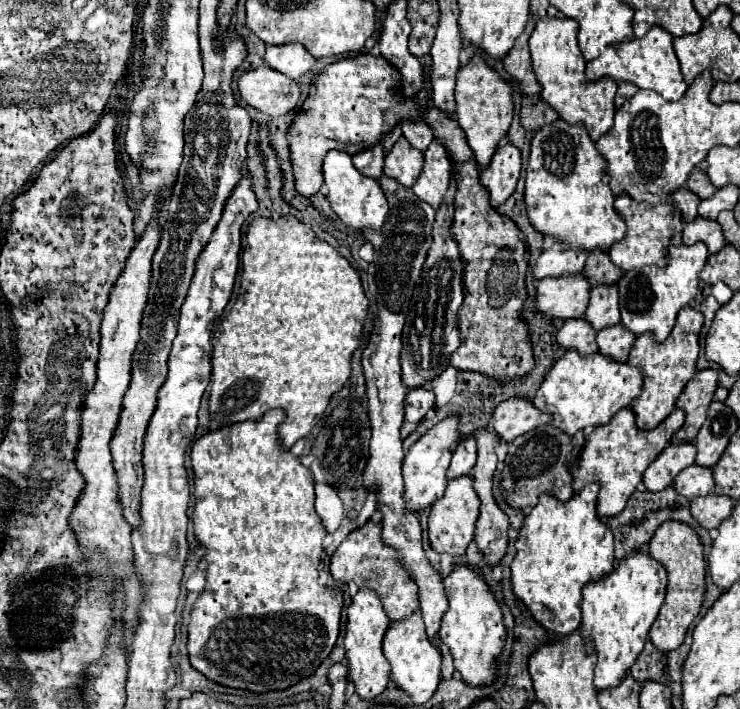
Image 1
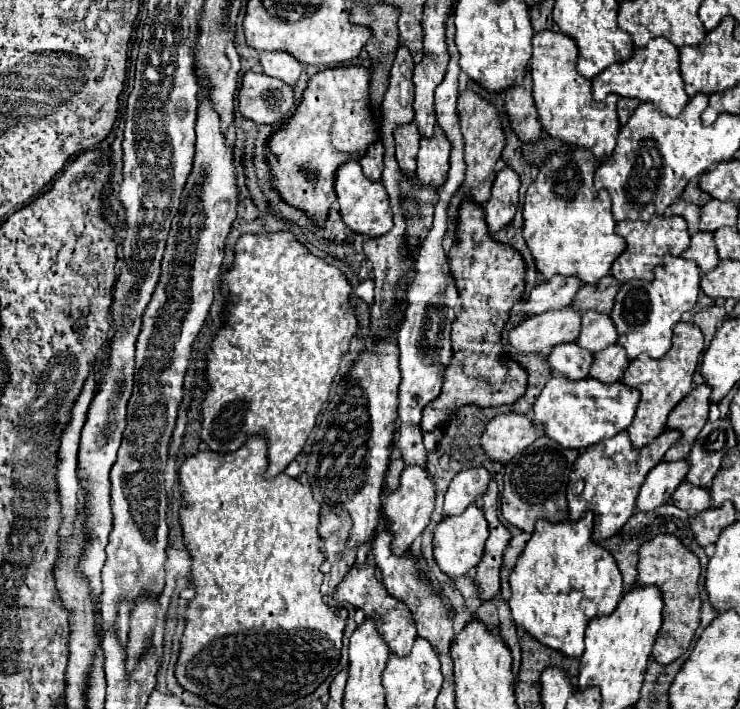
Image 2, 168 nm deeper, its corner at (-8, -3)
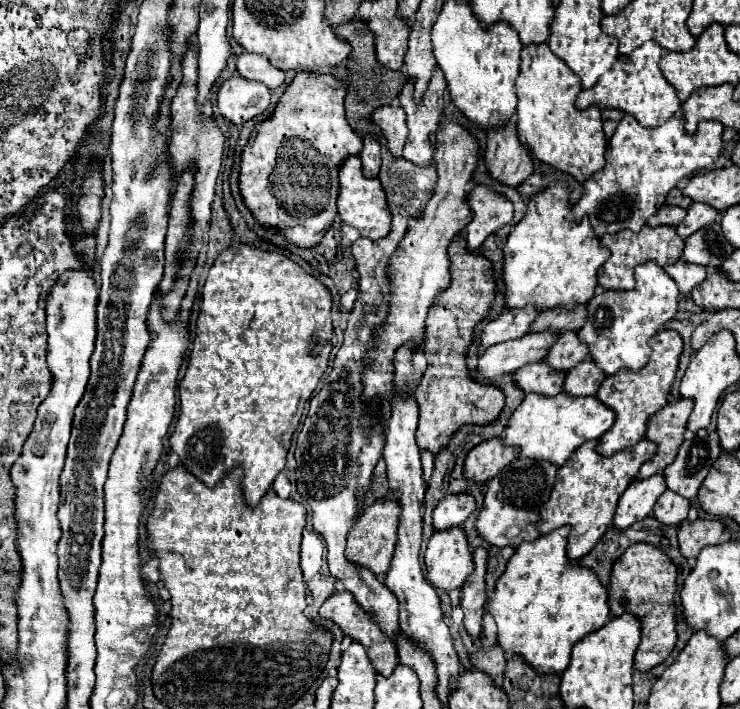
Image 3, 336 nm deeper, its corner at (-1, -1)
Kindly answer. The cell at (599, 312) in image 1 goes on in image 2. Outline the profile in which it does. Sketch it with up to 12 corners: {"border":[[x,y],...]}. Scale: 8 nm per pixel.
{"border":[[587,310],[579,344],[599,352],[619,338],[611,314]]}

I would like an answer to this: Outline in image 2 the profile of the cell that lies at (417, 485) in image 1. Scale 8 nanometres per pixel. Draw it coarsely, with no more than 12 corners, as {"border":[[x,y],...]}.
{"border":[[405,466],[387,498],[395,554],[427,528],[437,490],[431,472]]}

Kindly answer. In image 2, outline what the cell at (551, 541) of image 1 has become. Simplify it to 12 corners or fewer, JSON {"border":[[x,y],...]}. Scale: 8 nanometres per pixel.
{"border":[[593,512],[539,520],[511,574],[511,616],[583,654],[623,578]]}

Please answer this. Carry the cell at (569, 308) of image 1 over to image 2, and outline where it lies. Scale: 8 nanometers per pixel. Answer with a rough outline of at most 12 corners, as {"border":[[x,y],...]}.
{"border":[[571,308],[529,316],[509,332],[517,352],[543,352],[573,342],[581,312]]}

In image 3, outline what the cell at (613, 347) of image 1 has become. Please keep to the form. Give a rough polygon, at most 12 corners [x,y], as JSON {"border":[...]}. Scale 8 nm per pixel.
{"border":[[580,362],[568,370],[562,390],[574,398],[594,396],[606,376]]}

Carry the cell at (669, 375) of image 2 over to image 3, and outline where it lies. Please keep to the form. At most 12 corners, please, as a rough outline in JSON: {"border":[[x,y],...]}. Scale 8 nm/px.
{"border":[[660,330],[642,370],[608,376],[596,398],[616,414],[598,454],[644,438],[666,404],[682,338]]}

